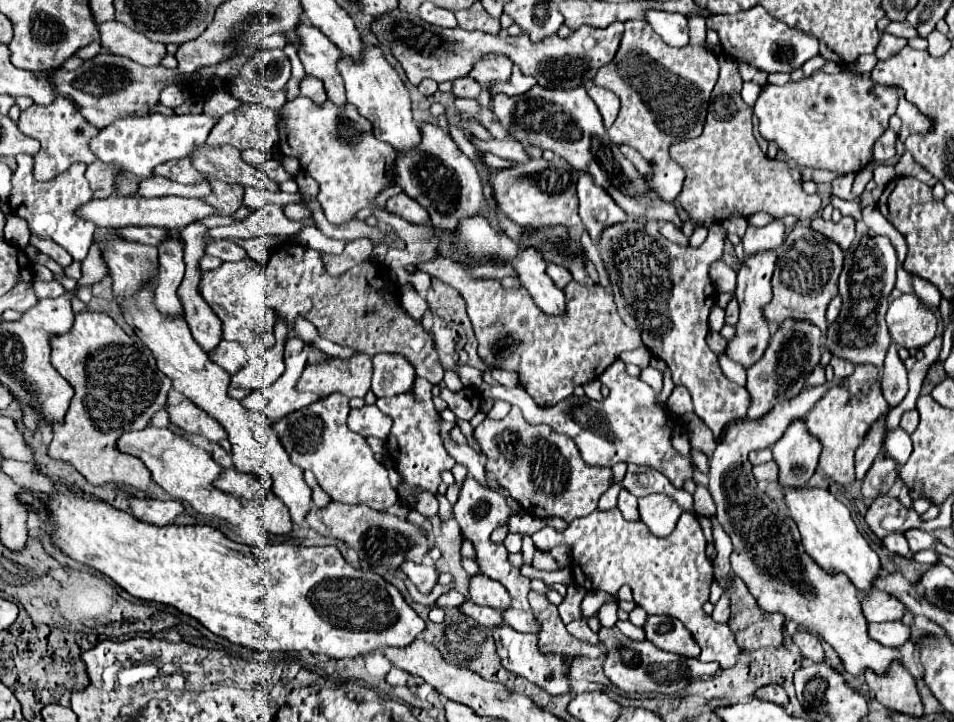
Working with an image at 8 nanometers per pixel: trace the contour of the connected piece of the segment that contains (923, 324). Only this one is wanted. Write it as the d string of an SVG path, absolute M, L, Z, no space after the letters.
M903 294L893 300L885 320L893 342L907 350L921 350L937 334L935 314L915 294Z

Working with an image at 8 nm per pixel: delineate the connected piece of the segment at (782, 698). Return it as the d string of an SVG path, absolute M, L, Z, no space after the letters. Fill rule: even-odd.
M769 684L769 686L759 688L757 690L757 698L767 700L767 702L773 702L773 704L779 704L779 706L787 706L789 704L787 692L781 686L775 686L775 684Z

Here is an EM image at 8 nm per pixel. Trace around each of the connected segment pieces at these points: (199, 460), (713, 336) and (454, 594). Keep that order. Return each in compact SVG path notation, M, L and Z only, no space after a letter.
M147 426L139 432L125 432L119 440L119 450L131 456L137 456L151 472L153 480L173 498L173 500L185 500L191 504L191 508L203 516L217 516L227 520L233 526L239 526L243 522L243 506L241 502L225 494L223 490L215 488L213 482L219 478L223 468L211 458L211 454L193 442L185 440L183 436L175 434L171 428L155 428Z
M709 332L709 348L715 354L725 354L727 350L727 340L719 332Z
M449 590L447 594L443 594L443 596L437 600L437 606L447 608L447 606L459 606L459 604L465 604L465 602L467 602L467 596L459 594L457 590Z

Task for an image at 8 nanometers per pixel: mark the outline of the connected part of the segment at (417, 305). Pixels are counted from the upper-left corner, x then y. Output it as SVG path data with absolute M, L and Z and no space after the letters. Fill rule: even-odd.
M411 284L403 286L403 292L399 292L399 296L401 296L401 304L403 304L403 308L405 308L405 310L411 314L411 318L415 318L417 322L419 322L419 320L425 316L425 312L429 310L427 300L421 298L421 296L413 290Z

